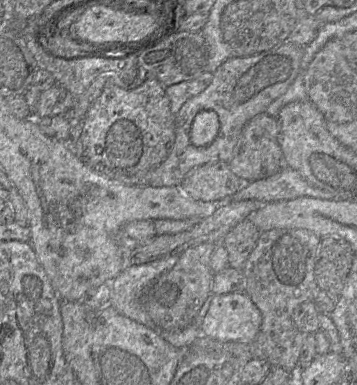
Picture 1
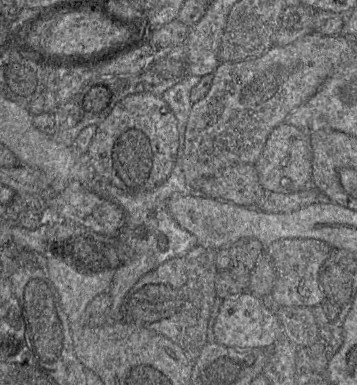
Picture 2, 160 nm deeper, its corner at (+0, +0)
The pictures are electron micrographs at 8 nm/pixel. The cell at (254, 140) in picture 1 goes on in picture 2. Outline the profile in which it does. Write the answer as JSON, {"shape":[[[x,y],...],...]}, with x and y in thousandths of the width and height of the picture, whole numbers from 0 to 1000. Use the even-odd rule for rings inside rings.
{"shape":[[[790,319],[754,351],[711,426],[725,470],[748,499],[821,501],[874,483],[874,384],[866,345]]]}

